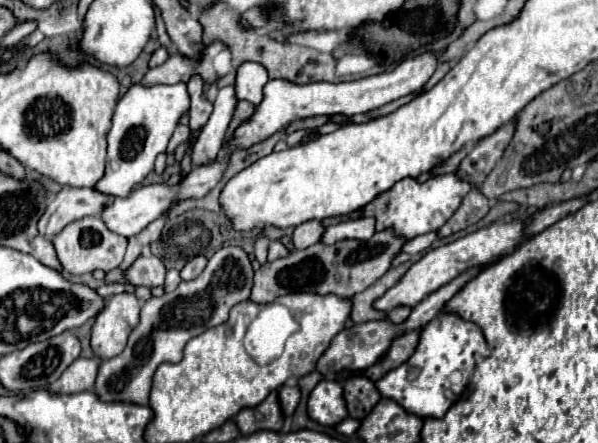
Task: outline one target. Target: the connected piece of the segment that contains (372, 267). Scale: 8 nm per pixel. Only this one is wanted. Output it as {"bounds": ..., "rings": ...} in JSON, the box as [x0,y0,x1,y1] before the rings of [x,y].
{"bounds":[251,227,409,303],"rings":[[[387,227],[383,231],[377,231],[369,241],[357,241],[357,239],[343,239],[343,241],[337,241],[333,245],[325,245],[325,243],[315,243],[307,249],[295,249],[291,251],[287,257],[281,257],[281,259],[275,259],[275,261],[267,261],[265,265],[261,265],[257,271],[255,271],[255,279],[253,279],[253,289],[251,289],[251,301],[255,303],[269,303],[273,301],[275,297],[279,295],[285,295],[285,293],[297,293],[297,291],[317,291],[319,295],[337,295],[341,299],[351,299],[355,293],[361,293],[365,291],[369,285],[373,285],[379,277],[383,277],[389,269],[391,269],[391,263],[393,259],[403,251],[405,243],[409,239],[405,239],[403,235],[397,235],[393,231],[393,227]]]}

